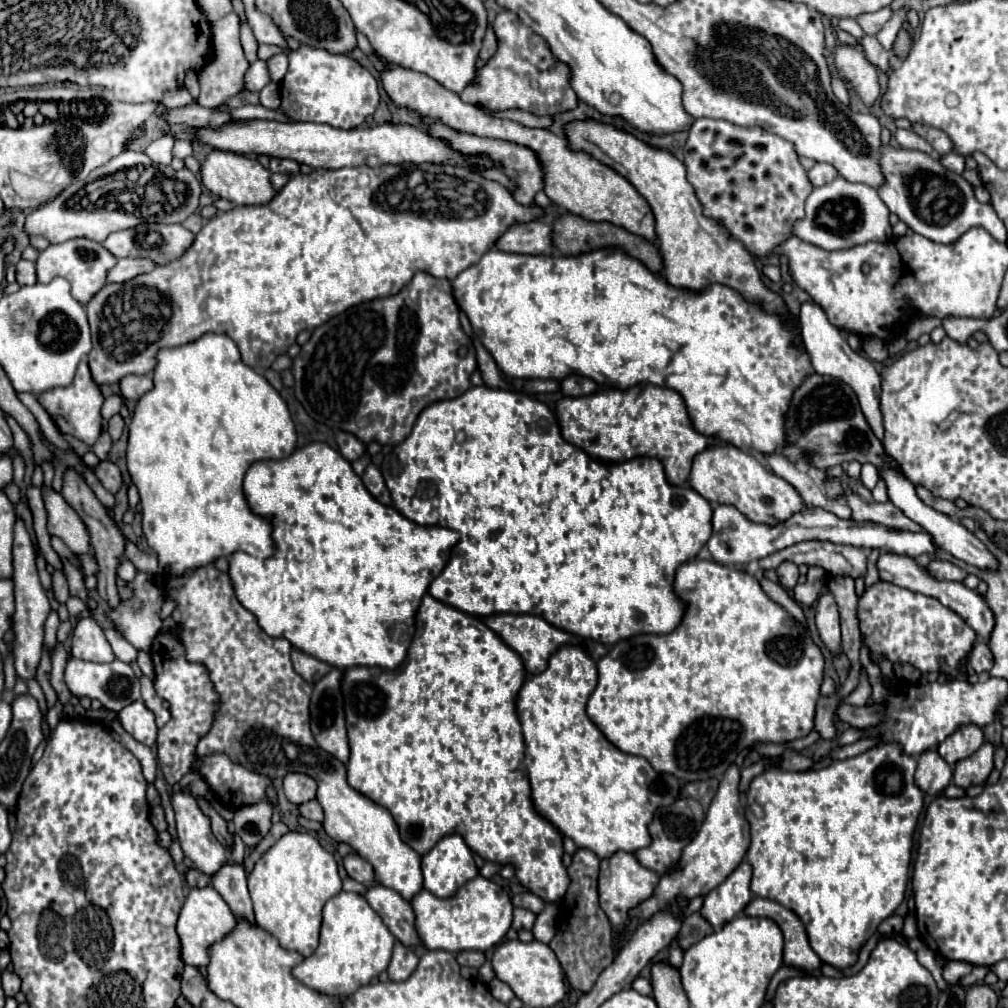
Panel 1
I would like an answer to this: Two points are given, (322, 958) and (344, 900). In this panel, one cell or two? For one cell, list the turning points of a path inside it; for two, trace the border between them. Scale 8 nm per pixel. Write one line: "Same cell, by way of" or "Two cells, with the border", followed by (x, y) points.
Same cell, by way of (335, 951)

